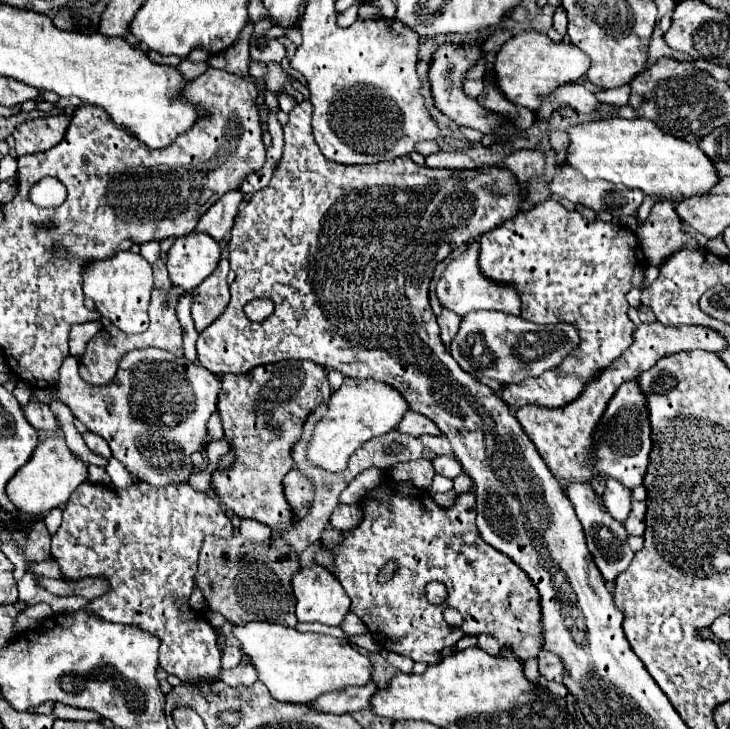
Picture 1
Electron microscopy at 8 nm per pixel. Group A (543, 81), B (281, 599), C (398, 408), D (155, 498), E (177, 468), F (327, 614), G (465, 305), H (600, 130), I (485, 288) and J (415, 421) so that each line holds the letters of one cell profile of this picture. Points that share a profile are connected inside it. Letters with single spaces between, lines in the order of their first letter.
A
B
C
D
E
F
G I
H
J

